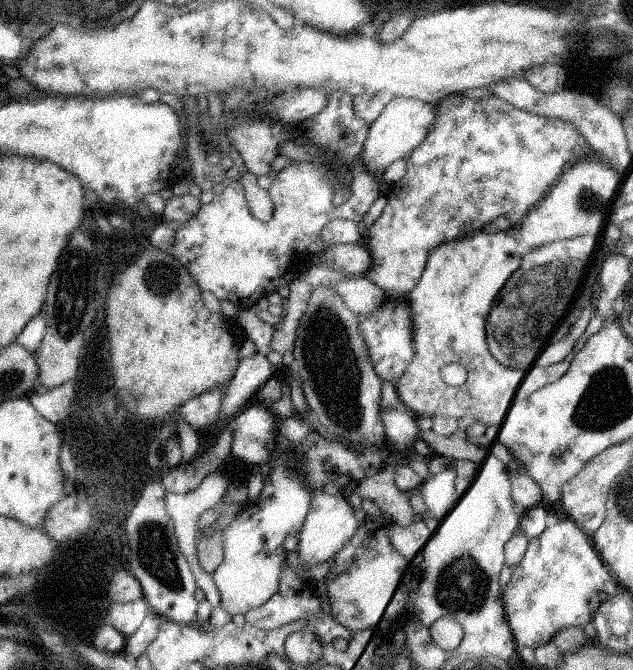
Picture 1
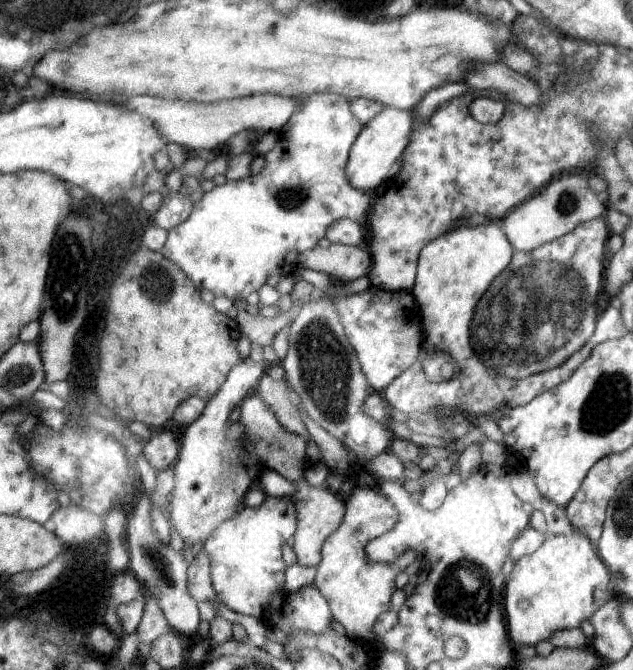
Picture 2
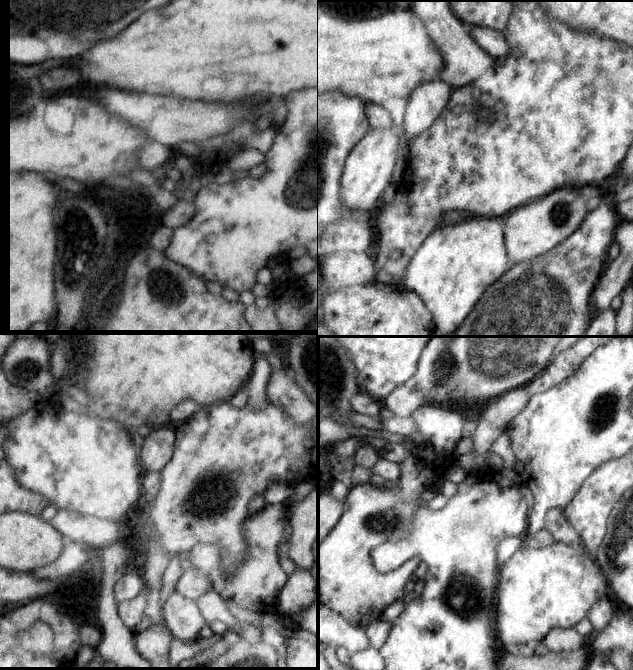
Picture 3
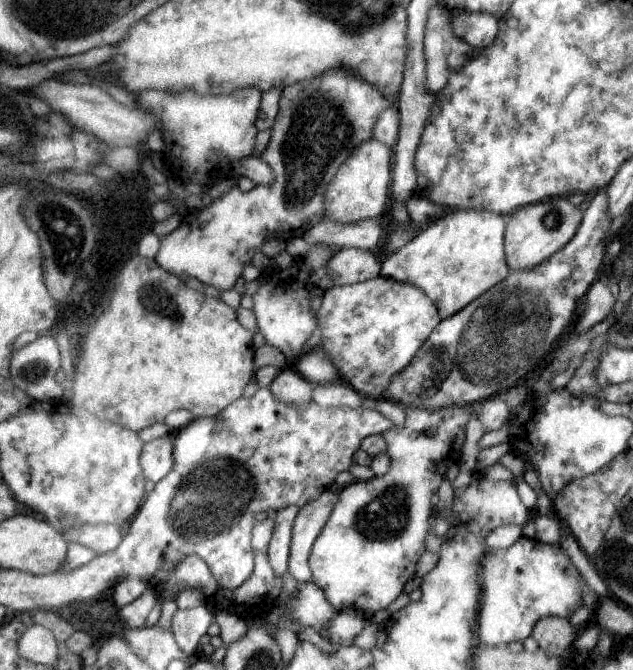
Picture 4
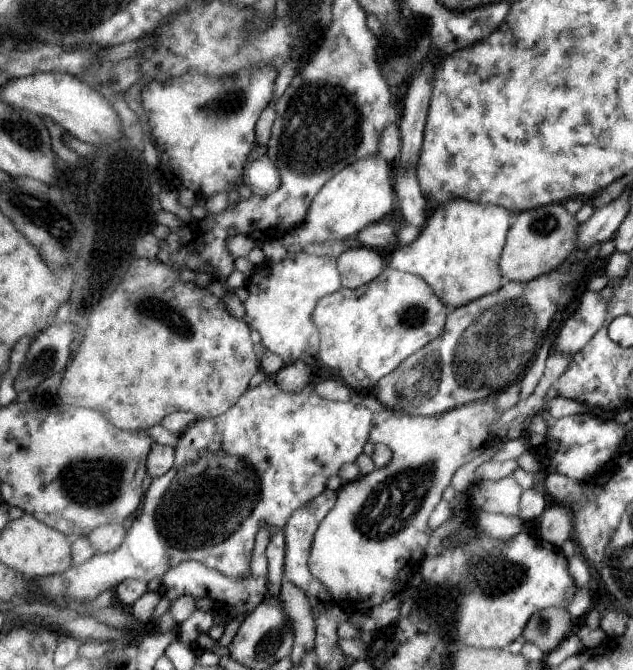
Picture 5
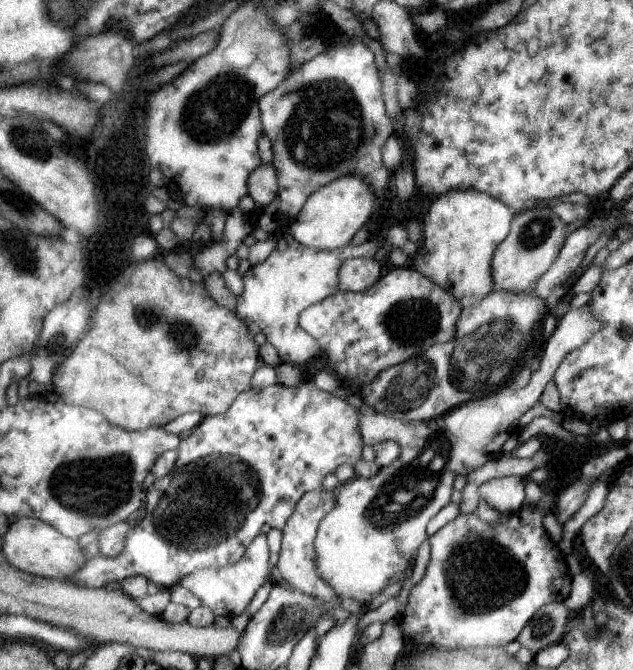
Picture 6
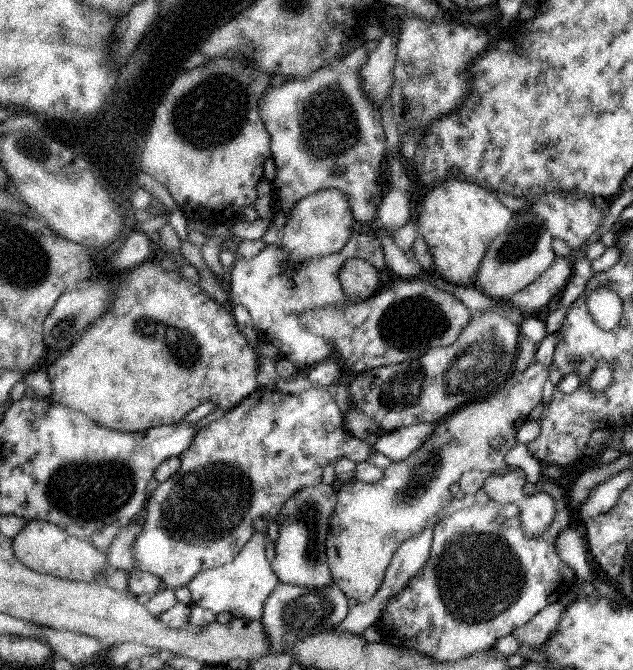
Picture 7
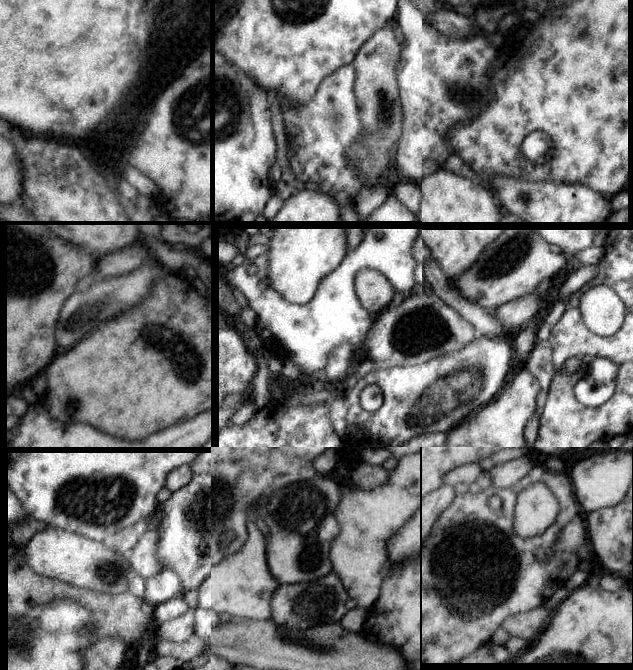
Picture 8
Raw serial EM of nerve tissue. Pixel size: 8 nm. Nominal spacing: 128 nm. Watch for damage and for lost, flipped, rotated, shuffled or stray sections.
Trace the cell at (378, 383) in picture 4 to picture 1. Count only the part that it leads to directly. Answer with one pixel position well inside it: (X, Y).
(391, 353)

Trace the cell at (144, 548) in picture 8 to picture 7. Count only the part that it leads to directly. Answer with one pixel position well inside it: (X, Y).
(119, 553)

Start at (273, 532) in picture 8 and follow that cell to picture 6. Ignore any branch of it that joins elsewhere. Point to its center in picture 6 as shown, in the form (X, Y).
(296, 565)

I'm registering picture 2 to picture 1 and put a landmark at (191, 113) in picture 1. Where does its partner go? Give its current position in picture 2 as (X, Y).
(188, 111)

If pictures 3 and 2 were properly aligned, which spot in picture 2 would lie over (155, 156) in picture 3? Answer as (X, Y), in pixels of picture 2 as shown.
(146, 161)

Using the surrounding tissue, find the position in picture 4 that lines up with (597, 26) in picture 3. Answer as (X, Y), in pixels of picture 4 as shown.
(596, 25)

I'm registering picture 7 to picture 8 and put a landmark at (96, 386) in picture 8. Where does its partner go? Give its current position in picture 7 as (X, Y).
(90, 385)

